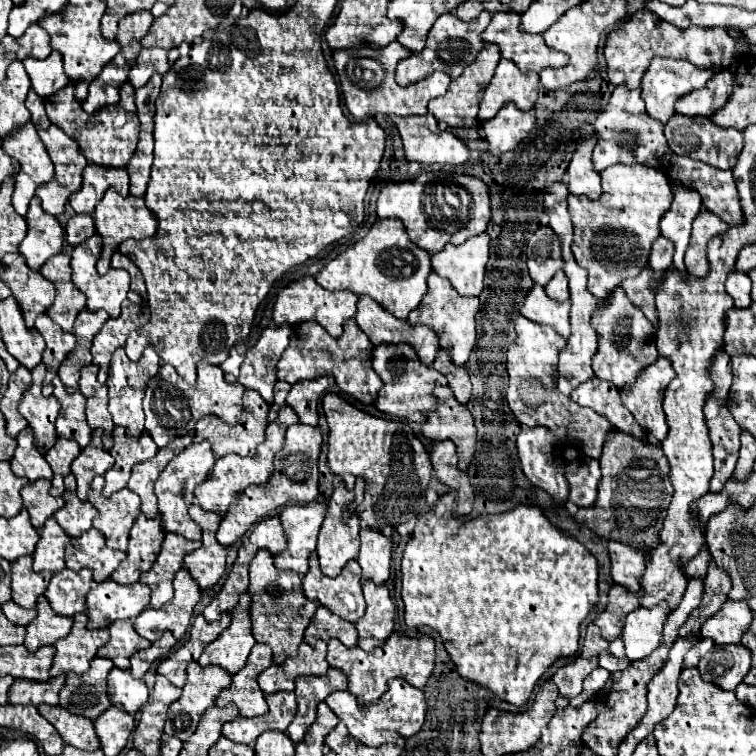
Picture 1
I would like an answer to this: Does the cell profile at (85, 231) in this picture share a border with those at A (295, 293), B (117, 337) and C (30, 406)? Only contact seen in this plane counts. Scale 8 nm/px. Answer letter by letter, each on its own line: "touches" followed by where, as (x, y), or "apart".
A: apart
B: apart
C: apart

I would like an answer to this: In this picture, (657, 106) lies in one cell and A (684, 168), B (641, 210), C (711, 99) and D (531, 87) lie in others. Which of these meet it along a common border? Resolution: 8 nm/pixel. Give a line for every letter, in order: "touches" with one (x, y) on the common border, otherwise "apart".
A: apart
B: apart
C: touches (693, 90)
D: apart

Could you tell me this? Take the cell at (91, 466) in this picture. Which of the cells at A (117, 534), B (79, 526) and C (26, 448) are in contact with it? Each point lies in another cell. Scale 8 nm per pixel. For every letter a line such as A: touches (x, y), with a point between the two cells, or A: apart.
A: touches (90, 484)
B: touches (79, 498)
C: apart

